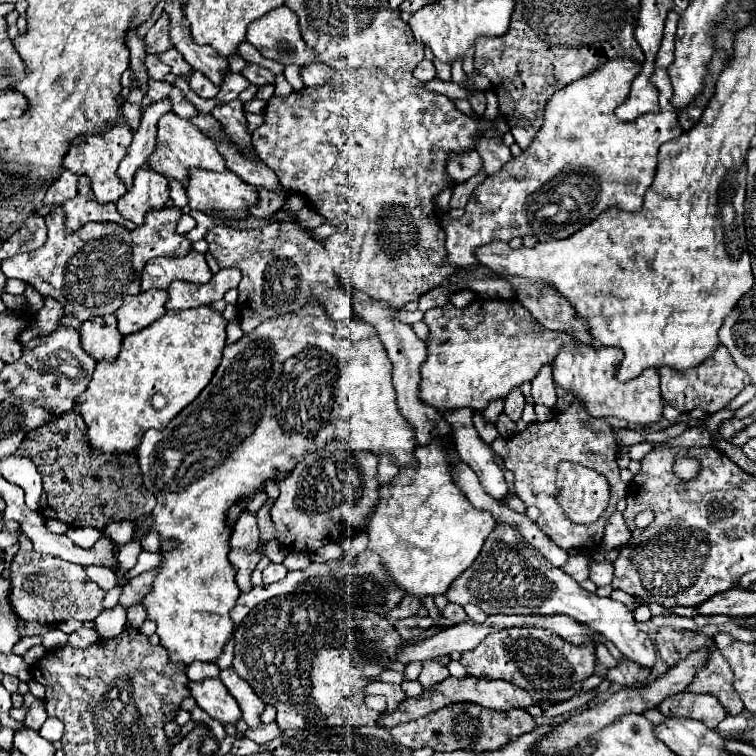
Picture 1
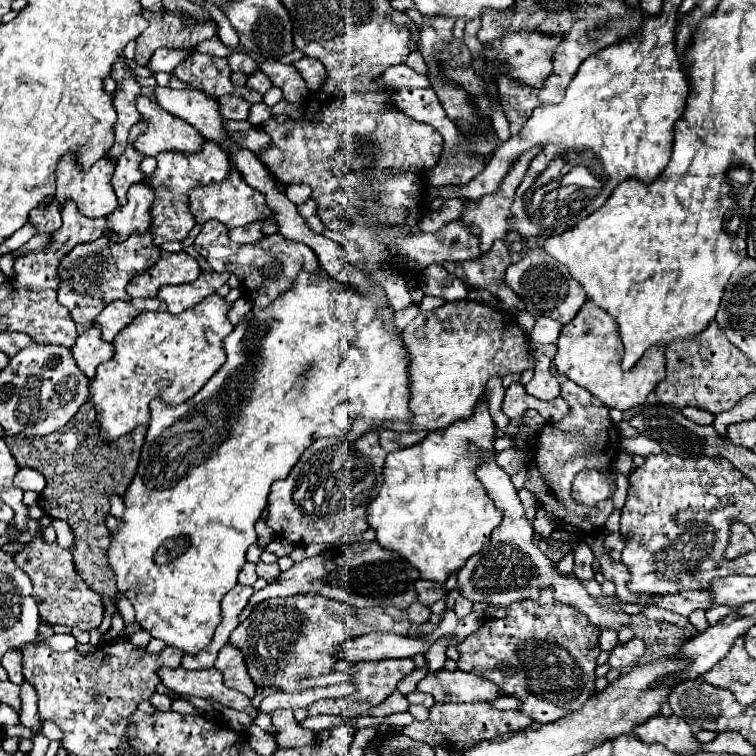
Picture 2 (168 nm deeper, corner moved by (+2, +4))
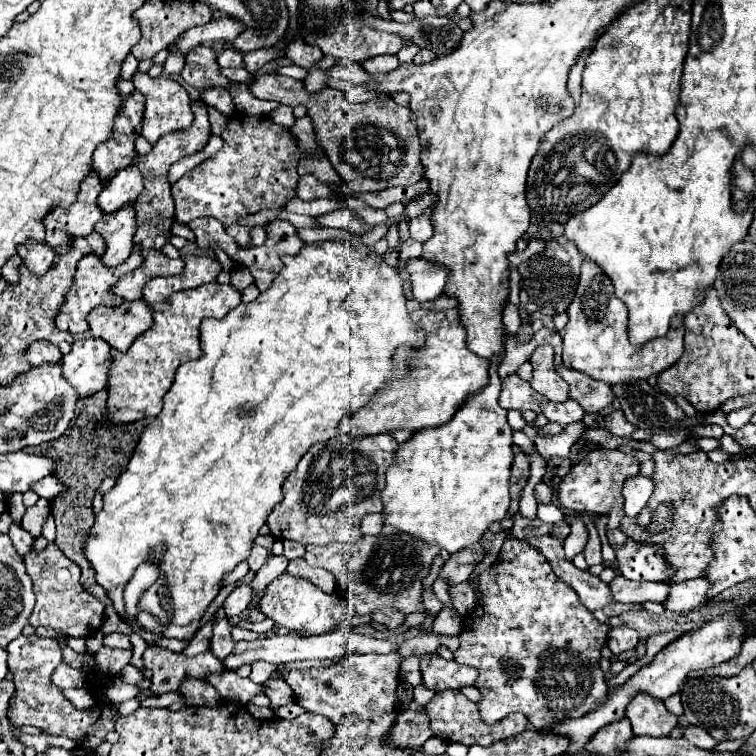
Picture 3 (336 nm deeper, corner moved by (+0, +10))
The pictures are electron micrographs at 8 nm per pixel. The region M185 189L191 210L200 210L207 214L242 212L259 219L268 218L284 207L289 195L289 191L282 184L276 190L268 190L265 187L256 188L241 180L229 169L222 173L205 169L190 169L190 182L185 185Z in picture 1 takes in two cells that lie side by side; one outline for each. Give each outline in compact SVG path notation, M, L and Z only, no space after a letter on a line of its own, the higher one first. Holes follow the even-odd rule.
M190 169L190 182L185 185L185 189L190 209L200 210L207 214L238 212L247 214L249 209L254 209L260 202L258 189L241 180L229 169L222 173L205 169Z
M281 184L276 190L268 190L265 187L258 187L260 202L254 209L249 209L248 214L262 219L268 218L280 208L284 207L289 191Z

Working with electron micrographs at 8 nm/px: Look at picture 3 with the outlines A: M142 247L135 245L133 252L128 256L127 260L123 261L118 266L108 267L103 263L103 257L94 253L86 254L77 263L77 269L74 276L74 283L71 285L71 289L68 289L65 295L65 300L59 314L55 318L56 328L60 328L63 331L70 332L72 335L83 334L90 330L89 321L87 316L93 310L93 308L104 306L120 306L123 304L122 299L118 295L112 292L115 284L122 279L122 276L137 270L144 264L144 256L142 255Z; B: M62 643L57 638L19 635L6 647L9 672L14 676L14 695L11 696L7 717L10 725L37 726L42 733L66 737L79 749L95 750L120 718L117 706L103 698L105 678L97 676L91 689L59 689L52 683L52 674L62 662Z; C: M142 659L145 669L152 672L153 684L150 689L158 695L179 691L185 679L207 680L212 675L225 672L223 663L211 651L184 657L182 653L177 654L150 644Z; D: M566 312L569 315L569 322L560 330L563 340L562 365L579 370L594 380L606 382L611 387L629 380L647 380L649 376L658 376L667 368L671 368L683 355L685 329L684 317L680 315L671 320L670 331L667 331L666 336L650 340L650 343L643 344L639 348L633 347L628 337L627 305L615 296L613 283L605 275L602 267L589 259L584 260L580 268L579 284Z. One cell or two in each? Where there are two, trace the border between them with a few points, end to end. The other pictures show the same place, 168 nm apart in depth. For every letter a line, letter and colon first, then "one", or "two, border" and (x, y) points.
A: one
B: two, border (62, 689), (62, 693), (81, 709), (94, 704), (95, 698), (91, 689)
C: one
D: one

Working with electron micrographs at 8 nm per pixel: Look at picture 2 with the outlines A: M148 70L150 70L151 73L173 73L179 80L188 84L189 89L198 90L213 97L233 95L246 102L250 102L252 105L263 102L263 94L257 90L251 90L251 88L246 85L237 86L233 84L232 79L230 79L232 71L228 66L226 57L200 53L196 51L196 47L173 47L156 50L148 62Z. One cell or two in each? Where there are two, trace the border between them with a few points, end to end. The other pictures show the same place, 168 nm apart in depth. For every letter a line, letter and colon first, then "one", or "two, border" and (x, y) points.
A: two, border (196, 51), (183, 61), (173, 73)

